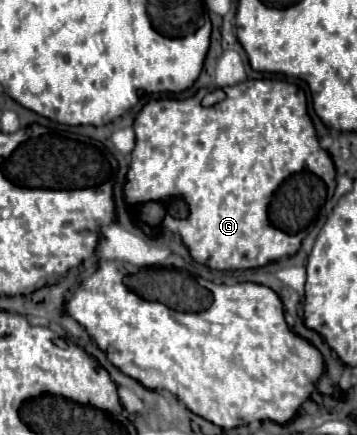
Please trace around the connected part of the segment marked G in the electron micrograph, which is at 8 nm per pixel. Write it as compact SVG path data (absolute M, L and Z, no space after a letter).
M251 79L233 87L225 87L225 101L213 105L213 107L201 107L201 99L209 93L209 89L199 89L193 97L187 99L155 99L145 103L145 107L139 111L133 129L137 135L135 141L135 149L131 153L131 165L127 169L125 175L125 183L123 183L123 199L137 209L150 201L171 201L171 199L179 199L189 207L189 215L185 219L176 219L167 214L163 222L159 226L160 230L171 230L173 233L179 233L183 245L189 249L191 257L197 263L203 263L211 269L217 271L235 271L235 269L255 269L255 267L263 267L271 261L279 261L283 257L291 257L299 251L299 245L303 241L303 237L309 233L309 229L313 227L319 209L325 205L327 198L330 199L334 195L335 167L333 161L329 157L327 151L323 151L319 147L319 139L315 135L313 123L307 115L307 99L303 89L299 89L295 83L289 81L277 81L277 79Z

